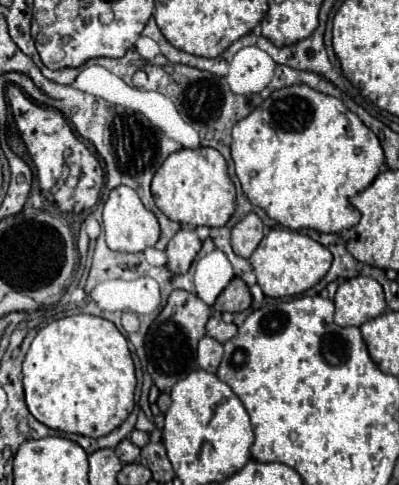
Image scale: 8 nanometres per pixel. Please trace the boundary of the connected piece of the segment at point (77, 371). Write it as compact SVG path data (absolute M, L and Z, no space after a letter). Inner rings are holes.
M72 315L42 327L22 363L30 413L50 429L104 437L134 409L136 373L126 337L114 323L94 315Z

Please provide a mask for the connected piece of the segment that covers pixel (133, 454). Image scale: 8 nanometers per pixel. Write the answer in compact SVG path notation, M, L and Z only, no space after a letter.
M130 439L120 441L114 451L116 451L116 455L120 457L122 463L134 463L134 461L138 461L138 457L140 457L140 447L136 447Z

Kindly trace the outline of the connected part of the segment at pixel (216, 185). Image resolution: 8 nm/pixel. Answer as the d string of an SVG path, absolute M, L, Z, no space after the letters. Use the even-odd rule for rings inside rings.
M212 147L180 149L172 153L152 179L152 197L156 207L168 219L188 223L192 227L222 227L228 223L236 207L236 189L228 175L226 161Z

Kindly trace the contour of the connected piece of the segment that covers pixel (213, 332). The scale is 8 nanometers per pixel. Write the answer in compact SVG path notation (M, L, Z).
M212 315L208 325L206 325L206 335L220 341L220 343L226 343L228 339L232 339L236 335L236 325L224 323L220 315Z

